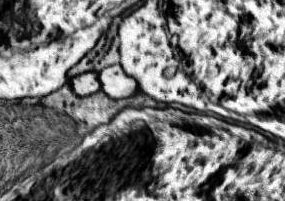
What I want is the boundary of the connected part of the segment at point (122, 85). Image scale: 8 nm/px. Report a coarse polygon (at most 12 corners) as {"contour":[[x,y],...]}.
{"contour":[[120,64],[98,74],[102,92],[130,98],[138,84]]}

